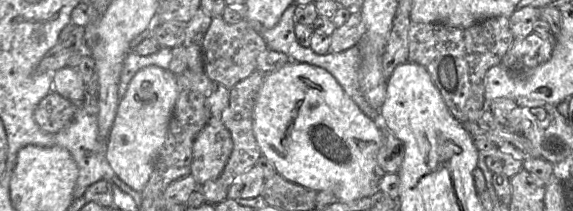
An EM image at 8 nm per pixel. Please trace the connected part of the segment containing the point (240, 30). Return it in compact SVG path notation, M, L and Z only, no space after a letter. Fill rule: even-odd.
M216 16L212 18L200 49L206 75L230 89L257 69L257 57L268 48L261 34L246 19L229 24L221 16Z

